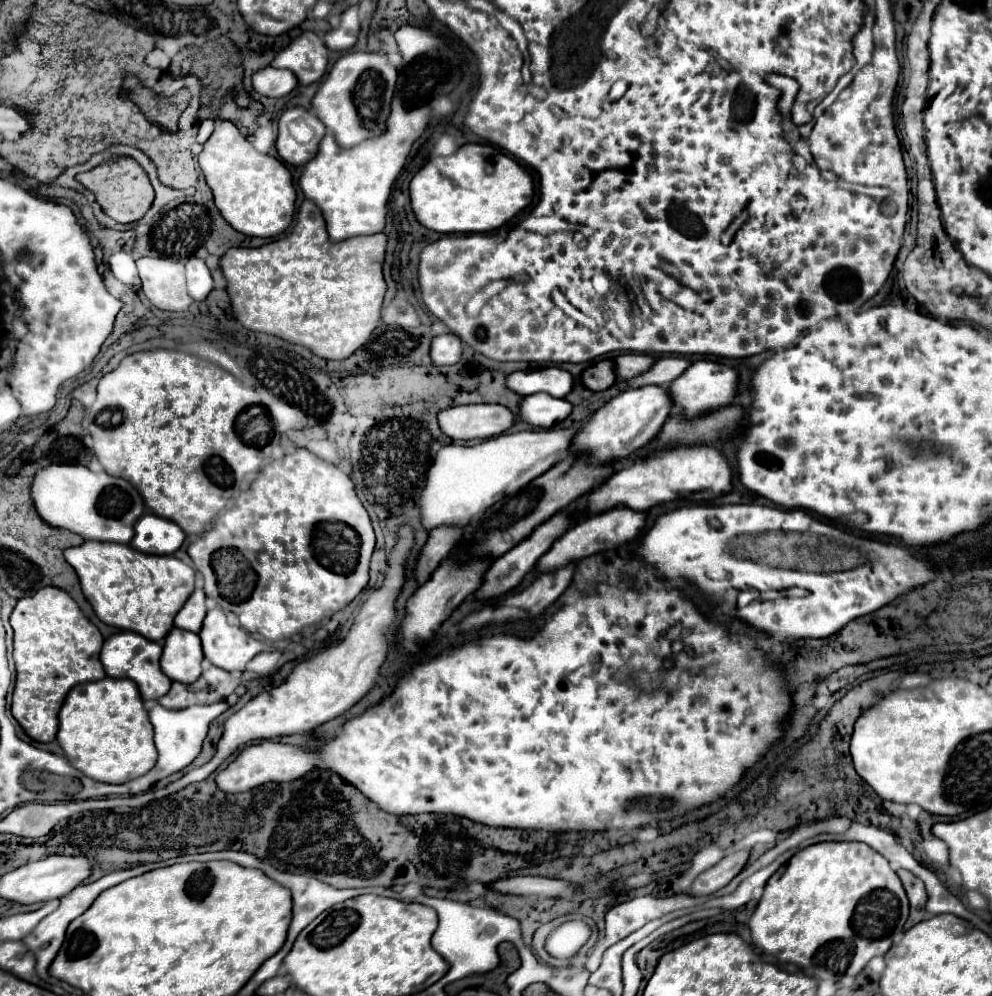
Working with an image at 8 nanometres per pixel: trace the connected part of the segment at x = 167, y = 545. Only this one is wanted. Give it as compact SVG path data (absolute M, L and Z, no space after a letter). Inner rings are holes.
M145 514L135 524L131 546L145 554L173 554L185 540L185 532L167 518Z

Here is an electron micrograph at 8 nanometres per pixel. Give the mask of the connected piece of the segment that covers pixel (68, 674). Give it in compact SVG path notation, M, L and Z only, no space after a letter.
M41 588L33 596L17 600L11 626L15 632L13 658L17 666L11 714L35 742L53 742L59 728L57 714L67 692L81 682L105 678L99 660L103 636L83 616L77 602L59 588Z

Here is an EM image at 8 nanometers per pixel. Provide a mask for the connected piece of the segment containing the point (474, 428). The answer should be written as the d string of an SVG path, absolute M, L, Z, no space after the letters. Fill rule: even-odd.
M467 404L453 406L439 414L441 430L455 440L493 438L507 432L517 414L499 404Z

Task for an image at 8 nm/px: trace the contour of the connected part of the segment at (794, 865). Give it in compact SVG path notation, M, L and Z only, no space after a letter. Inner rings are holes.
M819 842L819 844L813 844L813 846L799 850L785 866L781 866L769 878L765 892L763 892L763 898L759 900L753 916L749 918L749 929L751 938L753 938L753 945L757 951L775 956L785 964L795 964L801 970L805 970L807 976L817 976L821 980L841 980L843 976L857 976L871 958L883 956L893 944L897 944L903 938L903 924L905 924L907 916L909 916L909 900L907 900L907 894L901 886L901 880L897 878L897 874L891 870L889 862L879 852L875 852L871 846L865 846L859 842Z

